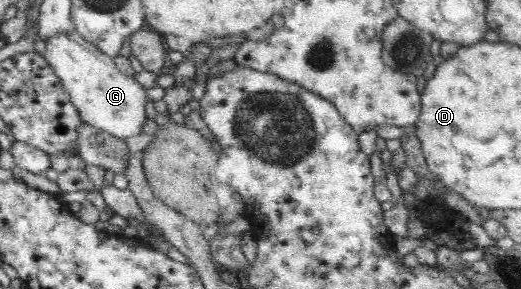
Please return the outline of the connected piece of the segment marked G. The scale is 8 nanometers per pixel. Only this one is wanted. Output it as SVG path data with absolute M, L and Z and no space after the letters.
M59 31L43 40L43 59L51 65L60 85L78 110L81 120L126 140L143 132L147 120L146 88L134 77L123 74L115 61L75 31Z

